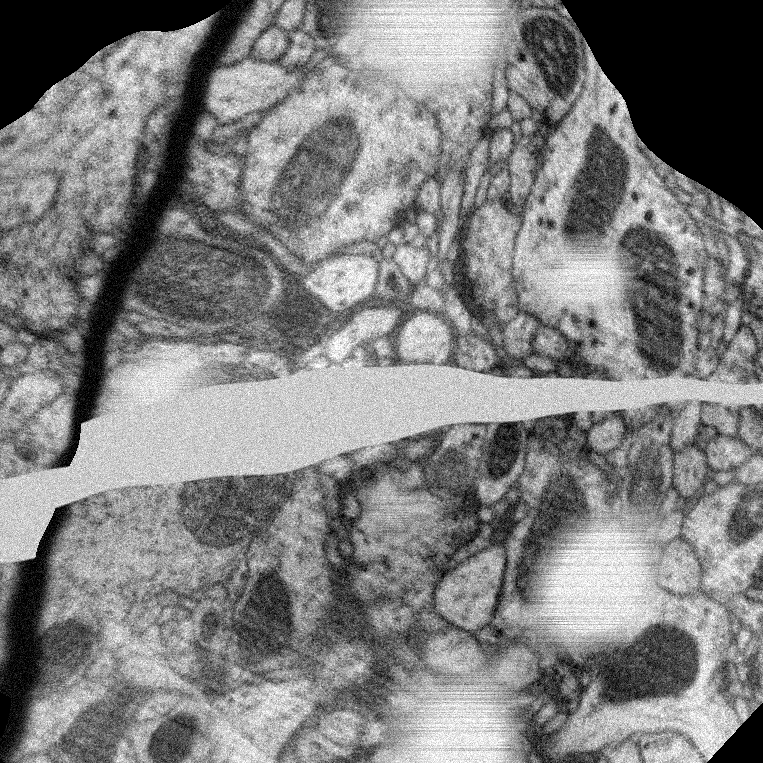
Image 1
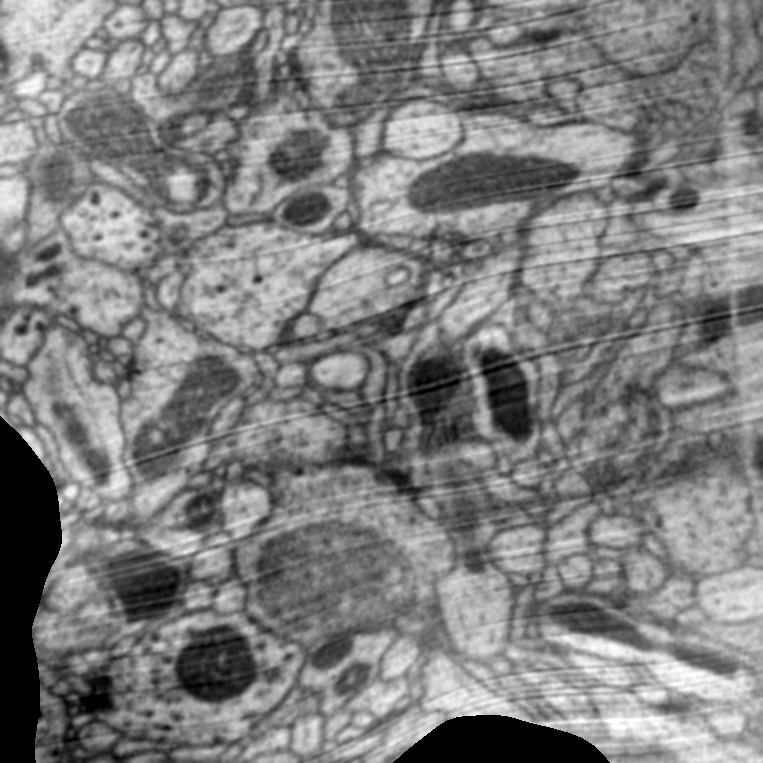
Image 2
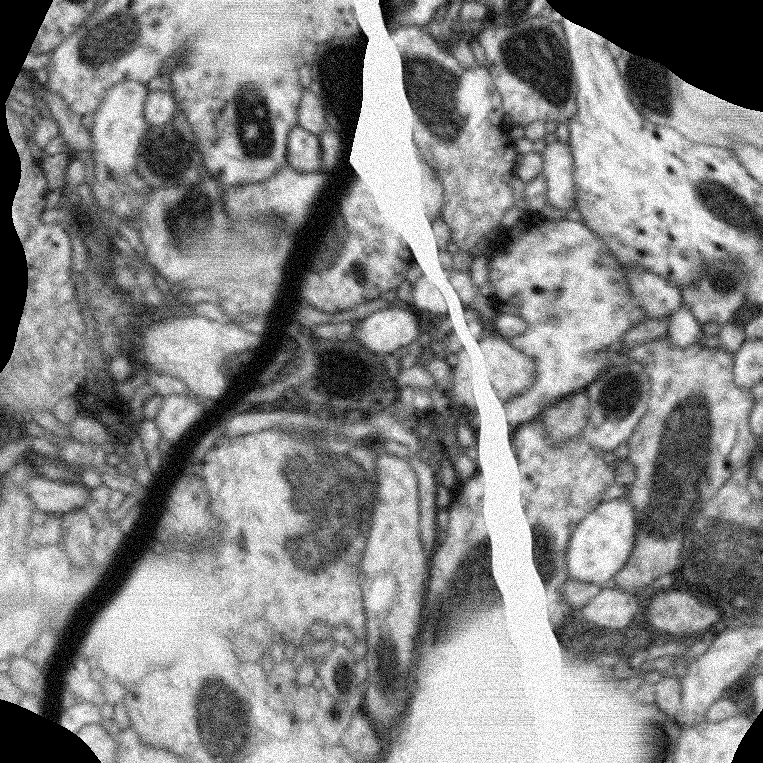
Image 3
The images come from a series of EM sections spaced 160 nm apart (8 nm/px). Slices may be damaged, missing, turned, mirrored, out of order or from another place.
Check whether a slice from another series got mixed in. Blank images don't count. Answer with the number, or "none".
none

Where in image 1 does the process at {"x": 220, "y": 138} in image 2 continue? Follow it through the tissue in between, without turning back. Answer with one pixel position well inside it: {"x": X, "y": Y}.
{"x": 608, "y": 435}

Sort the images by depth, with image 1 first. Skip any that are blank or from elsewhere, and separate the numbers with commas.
1, 3, 2

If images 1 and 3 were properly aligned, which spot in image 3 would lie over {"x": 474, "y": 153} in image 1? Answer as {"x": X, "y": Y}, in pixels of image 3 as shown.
{"x": 488, "y": 195}

